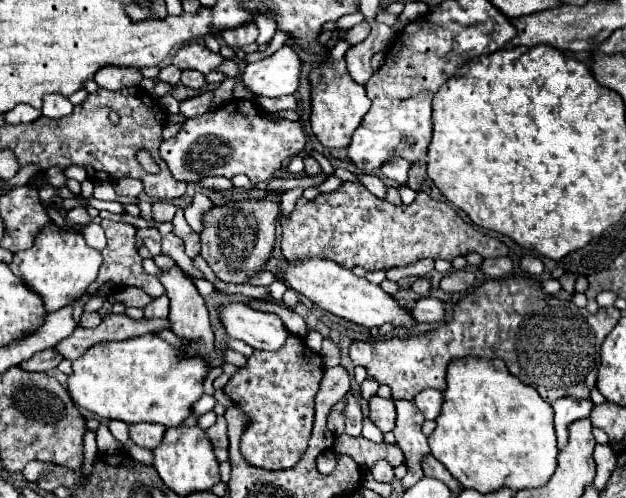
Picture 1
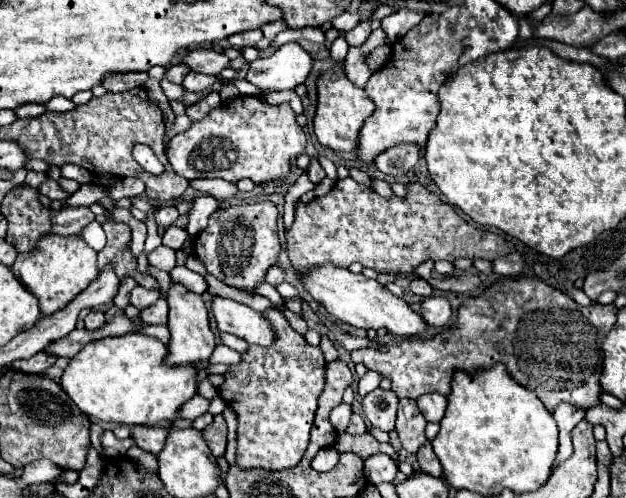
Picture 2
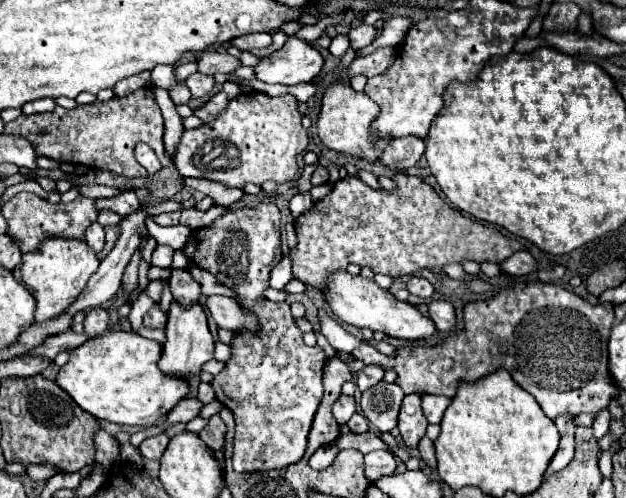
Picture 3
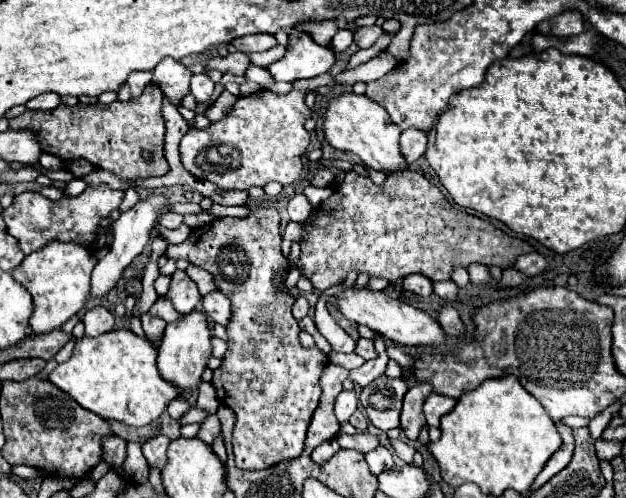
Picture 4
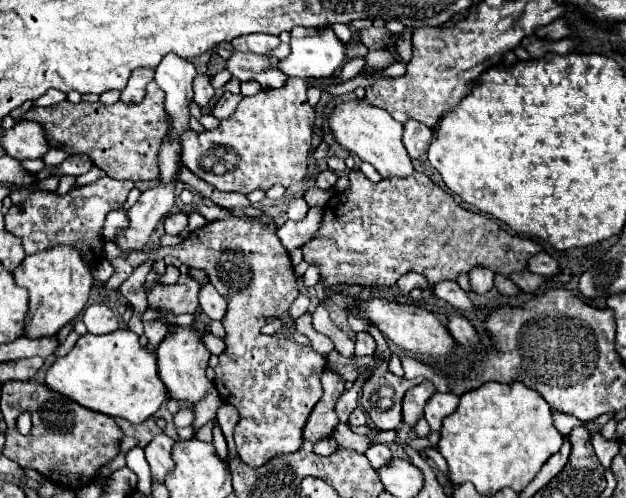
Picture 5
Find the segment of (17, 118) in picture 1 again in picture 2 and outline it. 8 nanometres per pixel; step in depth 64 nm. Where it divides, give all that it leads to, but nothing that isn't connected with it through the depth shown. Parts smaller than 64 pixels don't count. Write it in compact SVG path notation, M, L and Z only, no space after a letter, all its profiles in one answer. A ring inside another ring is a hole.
M22 104L18 108L14 108L16 118L36 118L40 114L44 114L46 108L42 104Z

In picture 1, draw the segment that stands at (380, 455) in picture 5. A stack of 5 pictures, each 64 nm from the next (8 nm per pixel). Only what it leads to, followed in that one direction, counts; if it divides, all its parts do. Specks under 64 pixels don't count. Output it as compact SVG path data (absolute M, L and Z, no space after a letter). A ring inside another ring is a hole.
M384 460L372 468L372 474L378 482L392 482L394 480L394 470L390 464L384 464Z

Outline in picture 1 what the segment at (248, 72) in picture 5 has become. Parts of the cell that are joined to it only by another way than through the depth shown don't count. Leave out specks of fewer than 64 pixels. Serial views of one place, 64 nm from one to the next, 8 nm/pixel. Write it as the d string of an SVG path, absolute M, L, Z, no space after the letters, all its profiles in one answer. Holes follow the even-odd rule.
M184 44L172 58L172 64L176 68L180 68L180 70L192 68L202 74L212 72L222 62L224 62L224 58L220 54L208 50L206 46L200 46L200 44Z

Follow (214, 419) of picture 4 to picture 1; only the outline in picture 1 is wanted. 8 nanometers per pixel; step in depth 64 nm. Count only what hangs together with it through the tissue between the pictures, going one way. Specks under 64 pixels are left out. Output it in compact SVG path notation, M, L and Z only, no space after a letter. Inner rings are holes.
M218 416L218 422L206 430L212 446L214 446L214 454L220 462L228 460L228 434L226 434L226 420L224 416Z

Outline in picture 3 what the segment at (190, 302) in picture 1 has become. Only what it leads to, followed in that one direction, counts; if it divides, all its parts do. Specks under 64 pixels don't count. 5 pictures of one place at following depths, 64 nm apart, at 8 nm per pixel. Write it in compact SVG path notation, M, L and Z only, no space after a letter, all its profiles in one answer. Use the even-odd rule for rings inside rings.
M172 300L168 312L168 324L166 324L166 342L162 348L164 350L158 366L168 374L192 376L200 372L204 362L212 360L214 338L210 334L206 312L200 302L194 302L190 308L182 308L176 300Z

